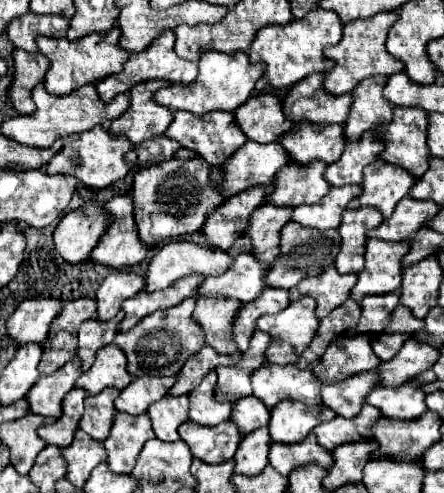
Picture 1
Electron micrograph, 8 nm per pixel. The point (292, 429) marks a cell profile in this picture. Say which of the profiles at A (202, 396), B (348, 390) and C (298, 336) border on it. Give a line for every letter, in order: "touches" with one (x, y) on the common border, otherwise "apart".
A: apart
B: touches (329, 408)
C: apart

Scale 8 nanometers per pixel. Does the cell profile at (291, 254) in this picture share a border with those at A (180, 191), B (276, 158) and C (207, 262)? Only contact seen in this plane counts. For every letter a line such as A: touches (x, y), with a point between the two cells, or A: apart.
A: apart
B: apart
C: apart

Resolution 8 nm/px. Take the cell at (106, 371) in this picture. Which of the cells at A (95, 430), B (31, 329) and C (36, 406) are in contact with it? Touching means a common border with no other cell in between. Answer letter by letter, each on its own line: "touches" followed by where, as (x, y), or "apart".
A: touches (103, 388)
B: apart
C: touches (76, 379)

